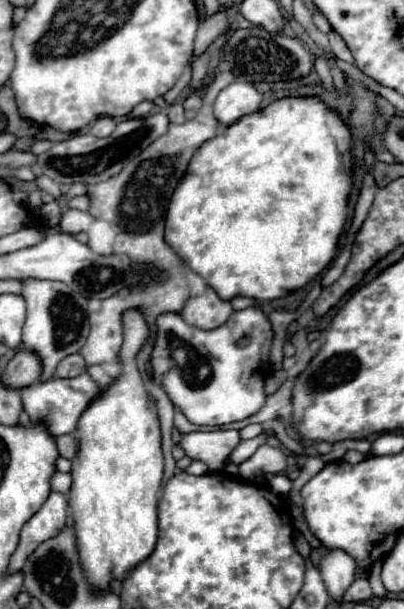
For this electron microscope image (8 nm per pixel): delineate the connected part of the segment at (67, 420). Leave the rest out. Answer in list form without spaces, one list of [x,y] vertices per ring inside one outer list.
[[[79,374],[75,378],[49,378],[49,380],[39,380],[37,384],[19,388],[19,396],[23,400],[25,412],[29,414],[31,420],[41,420],[45,418],[49,422],[49,432],[55,436],[61,434],[71,434],[77,428],[77,420],[81,414],[87,410],[87,406],[103,394],[103,386],[93,382],[89,374]]]

